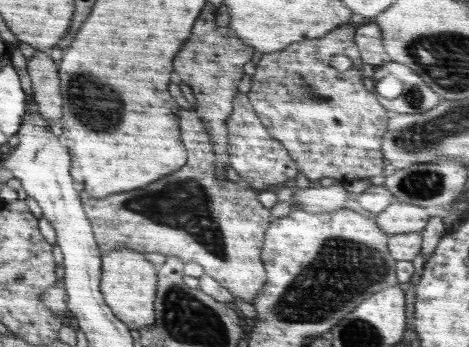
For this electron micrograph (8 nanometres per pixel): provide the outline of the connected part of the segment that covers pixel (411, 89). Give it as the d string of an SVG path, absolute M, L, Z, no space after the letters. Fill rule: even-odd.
M390 61L374 68L372 79L375 83L389 75L393 75L399 81L402 81L404 89L402 94L394 100L380 98L381 106L390 110L393 114L418 114L426 110L434 109L434 106L440 105L442 99L429 88L420 75L415 74L408 66Z

